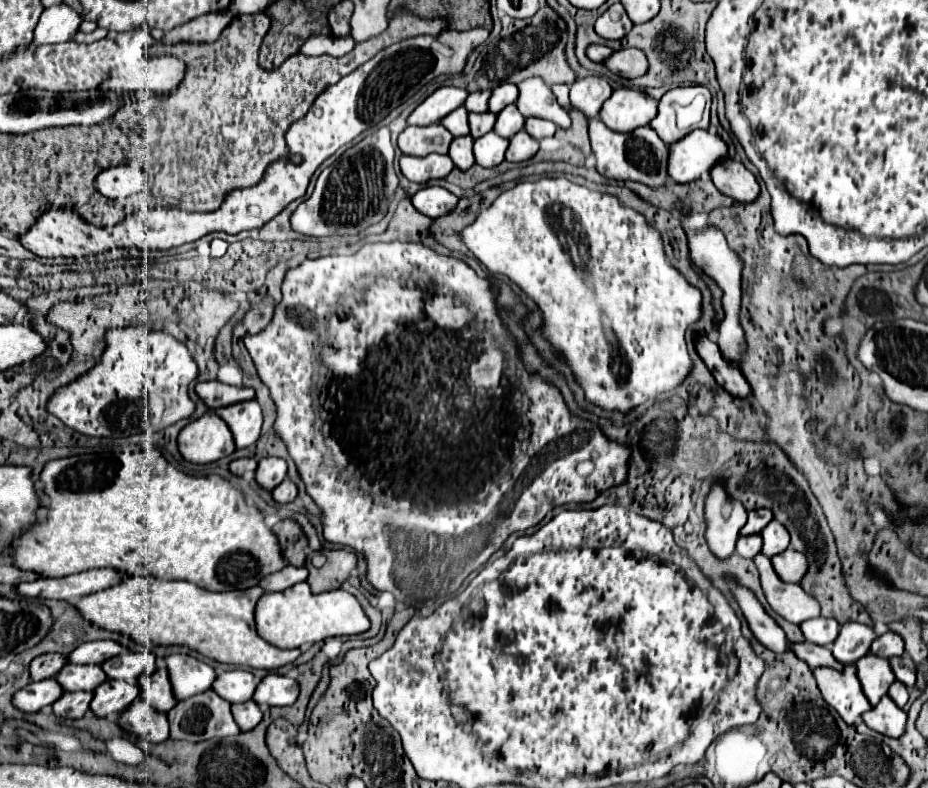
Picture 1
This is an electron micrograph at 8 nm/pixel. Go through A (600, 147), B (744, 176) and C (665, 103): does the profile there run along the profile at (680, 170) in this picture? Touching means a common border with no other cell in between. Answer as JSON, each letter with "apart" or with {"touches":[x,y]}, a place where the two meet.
{"A":{"touches":[666,163]},"B":{"touches":[716,164]},"C":{"touches":[688,134]}}

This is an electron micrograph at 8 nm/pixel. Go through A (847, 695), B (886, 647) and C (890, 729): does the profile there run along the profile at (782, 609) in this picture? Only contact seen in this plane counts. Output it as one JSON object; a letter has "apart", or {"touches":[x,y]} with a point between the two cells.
{"A":"apart","B":"apart","C":"apart"}

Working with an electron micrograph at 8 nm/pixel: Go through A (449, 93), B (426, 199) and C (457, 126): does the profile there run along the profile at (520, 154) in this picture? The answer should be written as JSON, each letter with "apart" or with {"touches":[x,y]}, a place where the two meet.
{"A":"apart","B":"apart","C":"apart"}

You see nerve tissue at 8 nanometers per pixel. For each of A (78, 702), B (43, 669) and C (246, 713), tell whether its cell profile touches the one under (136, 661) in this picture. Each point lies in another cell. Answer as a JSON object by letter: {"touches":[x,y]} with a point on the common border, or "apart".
{"A":"apart","B":"apart","C":"apart"}

